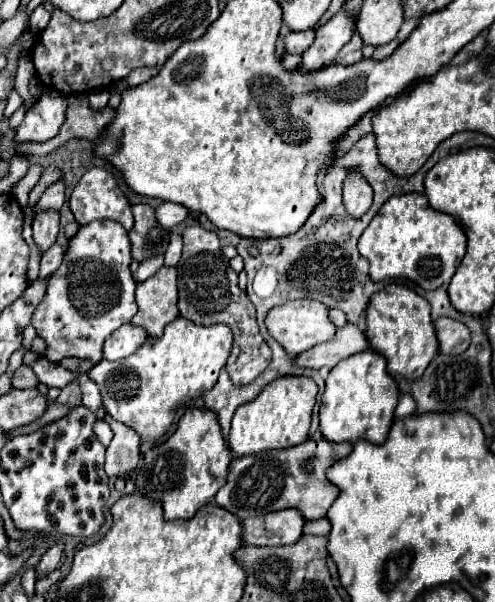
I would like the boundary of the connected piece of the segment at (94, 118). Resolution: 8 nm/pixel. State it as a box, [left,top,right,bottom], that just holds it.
[19,94,115,154]

